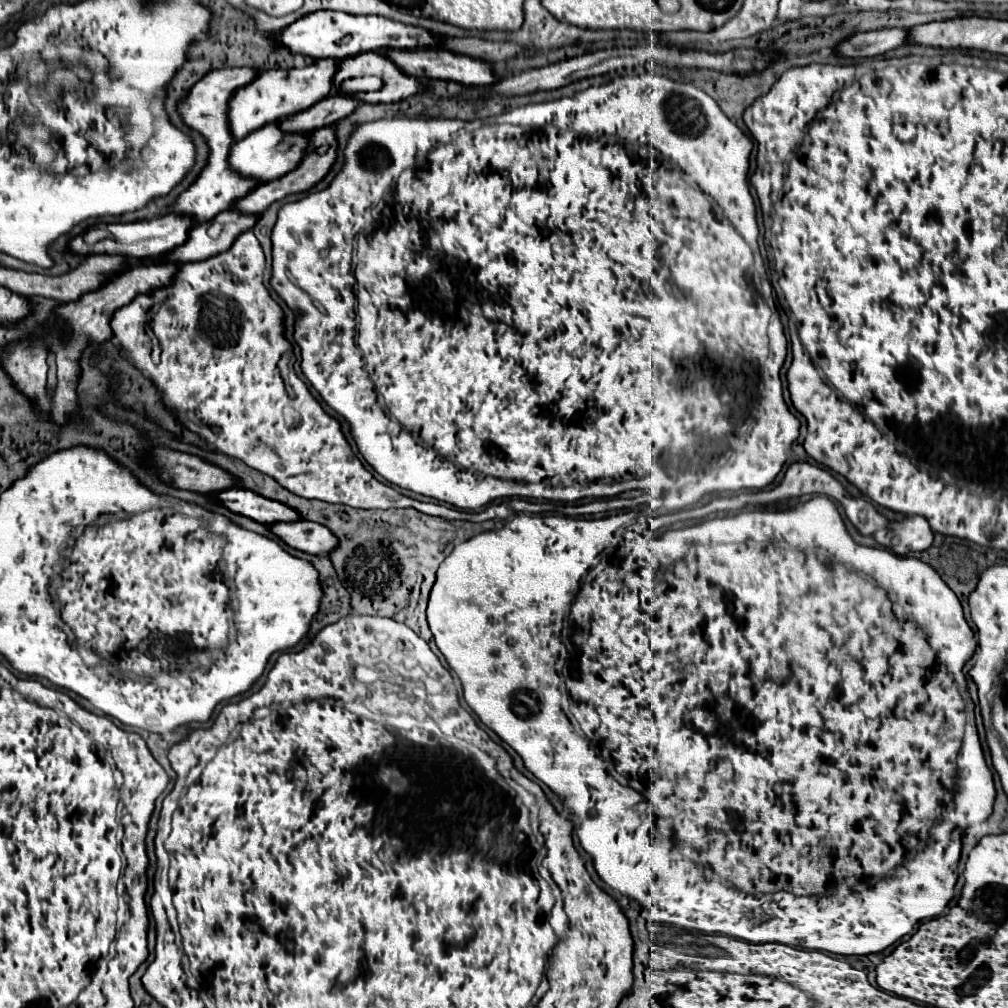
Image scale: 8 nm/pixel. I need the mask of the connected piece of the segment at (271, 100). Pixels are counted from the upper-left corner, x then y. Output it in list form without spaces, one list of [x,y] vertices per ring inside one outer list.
[[[330,58],[314,60],[314,64],[304,68],[258,72],[258,76],[244,88],[238,88],[228,102],[228,126],[234,142],[242,140],[246,134],[262,128],[264,124],[278,120],[278,116],[286,116],[286,112],[298,112],[300,108],[310,108],[310,104],[322,100],[322,96],[326,96],[332,88],[334,72],[336,60]]]

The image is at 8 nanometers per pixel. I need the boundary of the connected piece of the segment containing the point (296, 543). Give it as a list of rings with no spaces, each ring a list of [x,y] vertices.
[[[306,520],[272,524],[270,532],[276,534],[290,548],[296,548],[312,556],[328,554],[330,550],[334,550],[336,544],[336,538],[328,528],[322,528],[322,524],[314,524]]]

